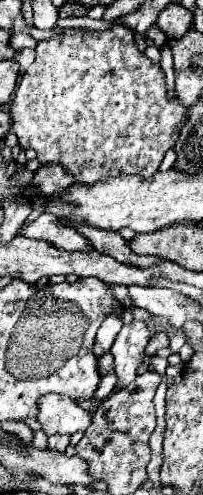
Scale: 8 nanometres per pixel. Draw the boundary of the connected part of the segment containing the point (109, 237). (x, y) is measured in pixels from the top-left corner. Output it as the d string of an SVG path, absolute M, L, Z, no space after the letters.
M76 227L76 231L82 231L82 235L86 235L86 239L90 239L90 245L96 249L96 251L102 251L110 257L114 257L116 261L120 263L126 263L126 265L134 265L134 267L150 267L154 263L160 263L162 259L158 257L142 257L142 255L136 255L128 241L124 241L120 237L120 233L114 233L114 231L98 231L96 227Z

